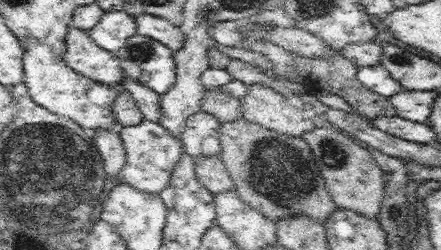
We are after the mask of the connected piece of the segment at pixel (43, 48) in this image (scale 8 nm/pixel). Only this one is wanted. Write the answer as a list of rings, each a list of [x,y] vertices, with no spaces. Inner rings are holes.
[[[28,34],[16,37],[22,48],[22,80],[32,101],[47,111],[73,119],[84,128],[114,127],[111,103],[120,92],[117,86],[96,81],[68,67],[63,56],[38,37]]]

